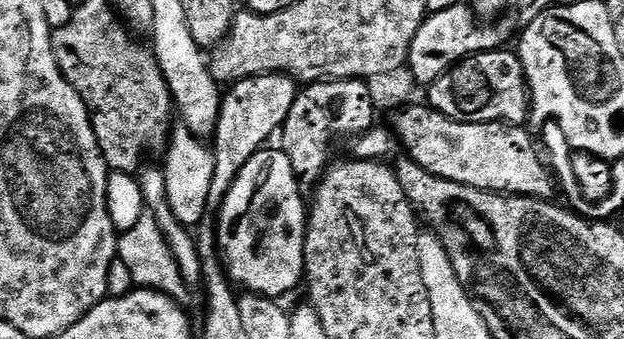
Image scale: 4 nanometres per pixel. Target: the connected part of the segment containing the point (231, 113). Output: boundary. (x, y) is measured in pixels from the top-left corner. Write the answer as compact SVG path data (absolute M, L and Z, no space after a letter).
M275 72L238 80L223 93L216 134L210 140L214 154L214 182L210 182L209 209L221 208L230 194L230 186L234 186L238 174L242 174L242 166L246 166L246 162L250 162L250 158L254 158L254 154L271 141L268 139L271 136L273 139L283 128L286 114L290 114L290 106L294 106L297 91L297 81Z

